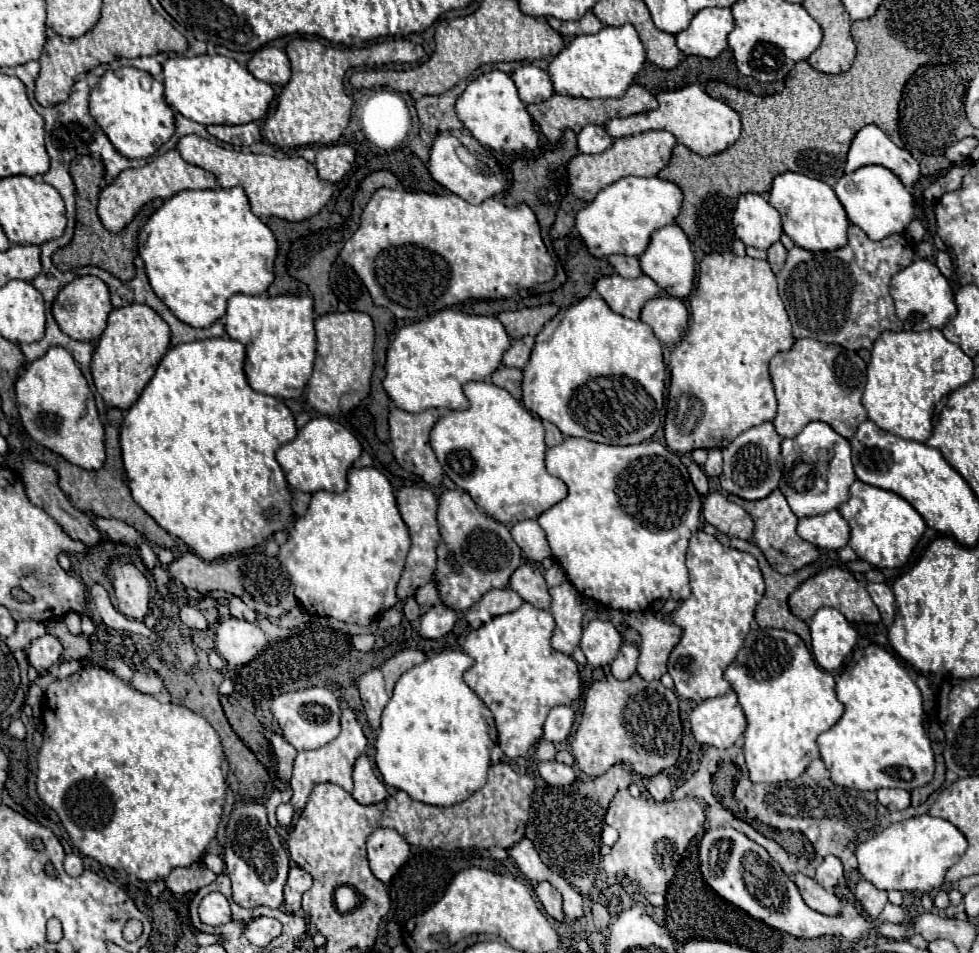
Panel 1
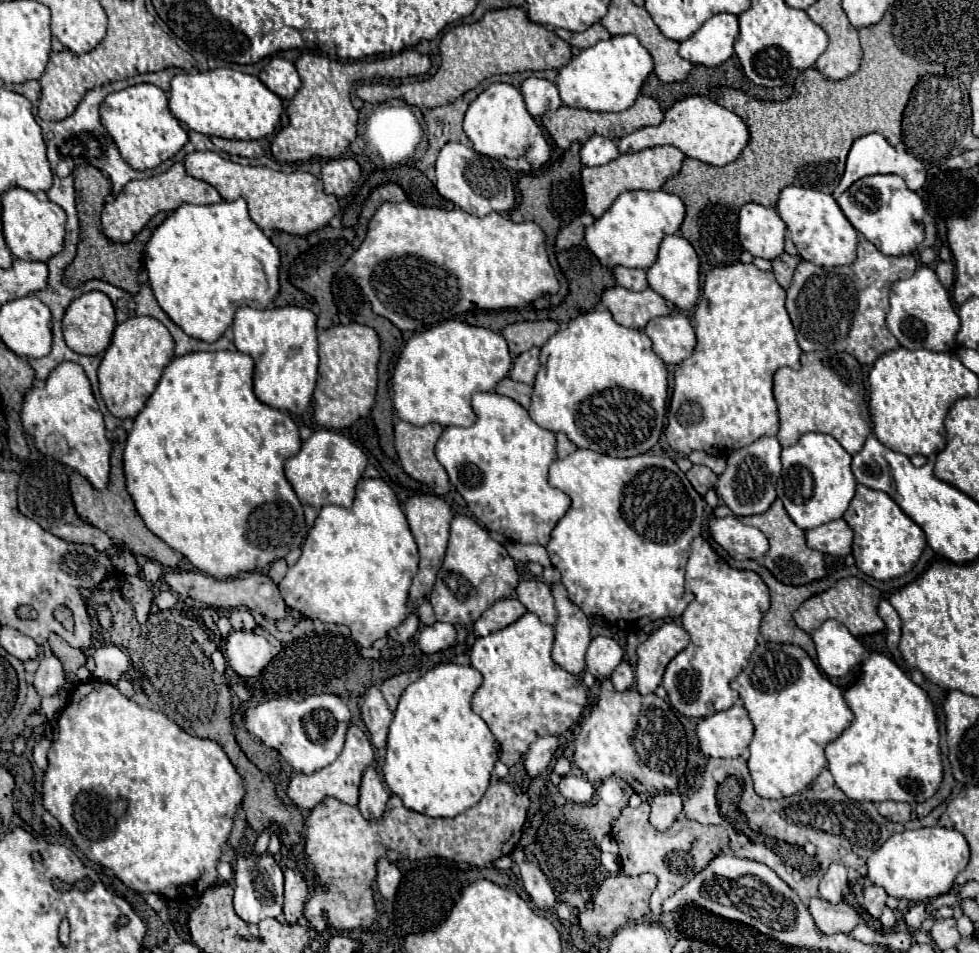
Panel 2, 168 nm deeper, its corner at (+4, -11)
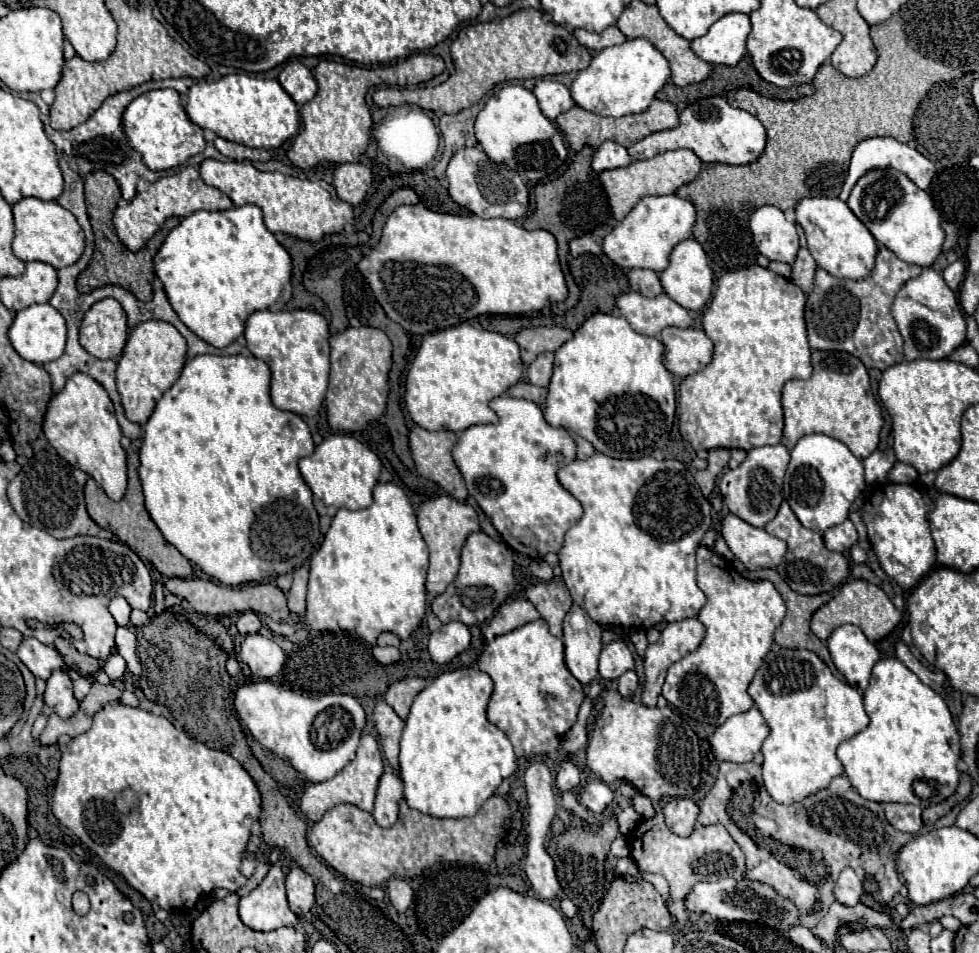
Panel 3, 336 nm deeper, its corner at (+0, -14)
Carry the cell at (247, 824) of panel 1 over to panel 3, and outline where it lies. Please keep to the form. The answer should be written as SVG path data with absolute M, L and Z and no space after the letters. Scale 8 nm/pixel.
M272 865L267 876L263 878L263 882L247 898L241 898L239 916L243 924L249 926L251 930L275 930L281 926L295 926L299 922L299 918L291 912L287 904L285 874L279 865Z

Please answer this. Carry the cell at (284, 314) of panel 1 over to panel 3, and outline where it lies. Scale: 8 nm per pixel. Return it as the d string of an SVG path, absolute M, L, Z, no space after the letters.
M315 310L253 312L245 326L247 348L271 368L271 400L279 410L315 416L329 380L329 324Z

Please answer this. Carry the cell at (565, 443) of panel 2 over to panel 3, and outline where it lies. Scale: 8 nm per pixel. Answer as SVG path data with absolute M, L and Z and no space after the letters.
M575 436L575 442L577 442L577 458L579 460L585 460L585 458L589 458L589 456L593 456L597 452L593 448L593 444L587 442L587 440L583 440L581 436Z

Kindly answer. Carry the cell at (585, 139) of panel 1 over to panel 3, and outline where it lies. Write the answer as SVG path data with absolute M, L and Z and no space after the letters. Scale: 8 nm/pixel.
M603 142L593 158L593 170L595 172L603 172L603 170L613 170L613 168L621 168L621 166L629 166L631 164L631 156L627 152L627 148L623 148L617 142Z

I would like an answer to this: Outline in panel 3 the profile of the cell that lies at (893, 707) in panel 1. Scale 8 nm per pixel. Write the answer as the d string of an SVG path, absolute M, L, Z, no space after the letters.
M881 658L873 668L871 682L863 694L863 700L871 724L853 738L841 742L837 748L837 758L843 762L845 774L851 780L853 788L867 800L917 804L921 808L947 800L957 790L961 778L961 772L957 768L957 762L961 760L961 742L959 730L941 694L925 686L897 658Z

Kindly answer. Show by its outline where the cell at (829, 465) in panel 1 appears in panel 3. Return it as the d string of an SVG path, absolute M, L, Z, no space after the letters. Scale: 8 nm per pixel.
M809 434L803 436L791 450L783 492L791 510L805 528L825 532L827 528L847 520L849 508L863 488L863 464L843 442L825 434Z

